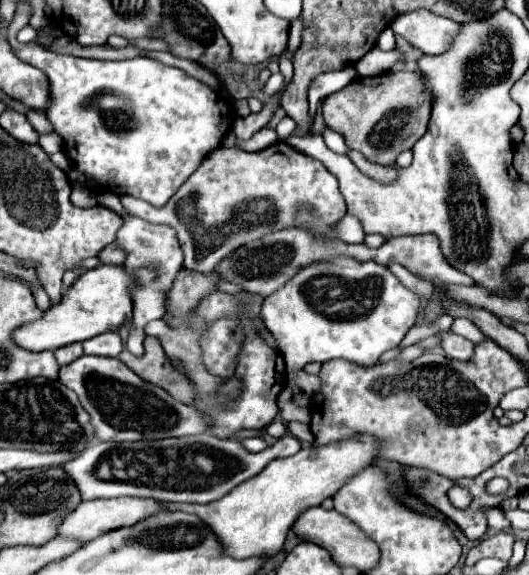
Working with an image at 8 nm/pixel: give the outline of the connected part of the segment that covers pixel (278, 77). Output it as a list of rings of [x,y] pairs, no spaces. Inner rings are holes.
[[[277,72],[272,74],[269,80],[267,81],[266,85],[264,86],[264,92],[269,95],[275,94],[279,91],[279,88],[283,86],[284,80],[281,72]]]

